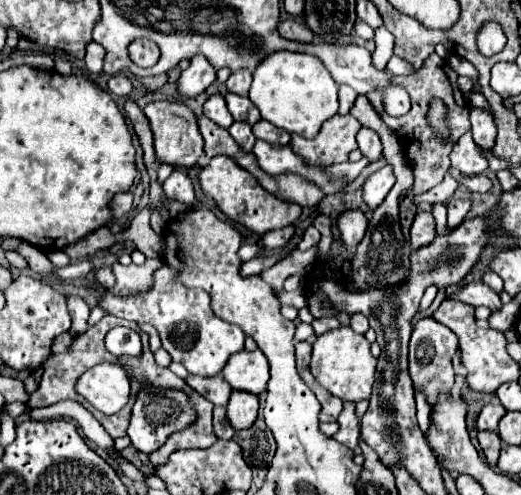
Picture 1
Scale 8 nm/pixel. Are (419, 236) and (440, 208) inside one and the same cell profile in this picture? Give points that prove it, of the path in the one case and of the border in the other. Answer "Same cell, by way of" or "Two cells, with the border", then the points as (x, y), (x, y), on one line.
Two cells, with the border (432, 212), (432, 215), (435, 219), (437, 236)

